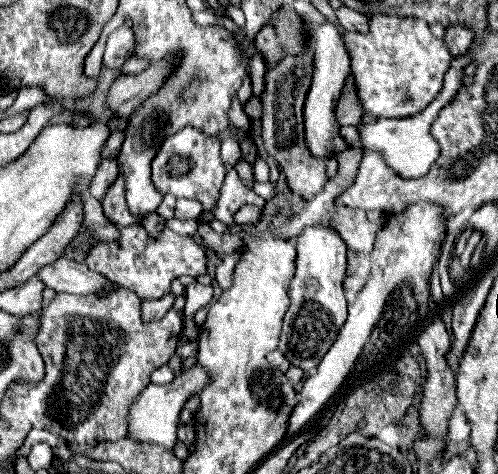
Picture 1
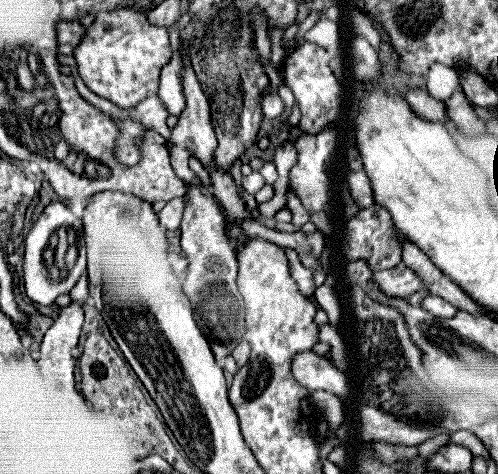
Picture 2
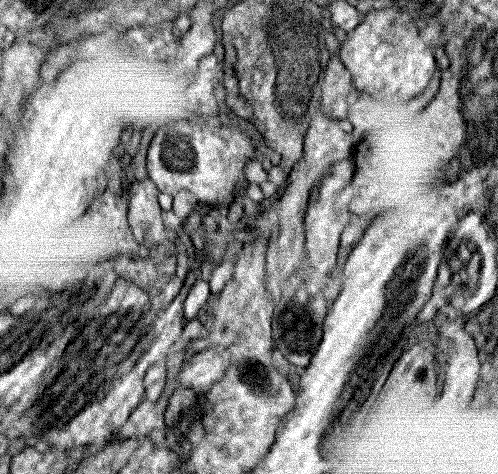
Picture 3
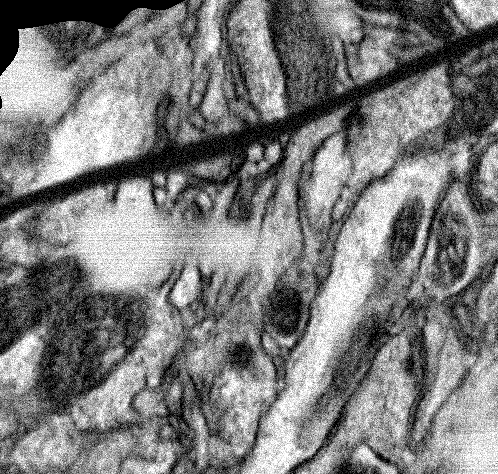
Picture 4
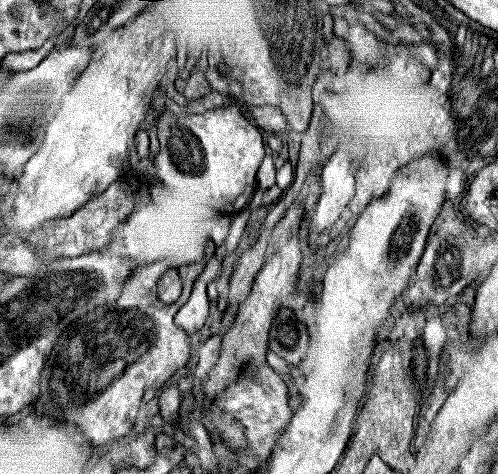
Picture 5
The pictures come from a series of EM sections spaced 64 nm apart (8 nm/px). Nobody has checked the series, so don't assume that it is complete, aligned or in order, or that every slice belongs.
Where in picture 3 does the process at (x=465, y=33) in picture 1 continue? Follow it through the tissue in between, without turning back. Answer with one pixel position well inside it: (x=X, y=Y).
(x=430, y=26)

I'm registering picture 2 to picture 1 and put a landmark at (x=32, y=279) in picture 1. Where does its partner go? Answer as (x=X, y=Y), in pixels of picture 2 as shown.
(x=419, y=285)

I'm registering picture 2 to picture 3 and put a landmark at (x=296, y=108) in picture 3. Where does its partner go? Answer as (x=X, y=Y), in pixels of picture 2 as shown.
(x=220, y=104)

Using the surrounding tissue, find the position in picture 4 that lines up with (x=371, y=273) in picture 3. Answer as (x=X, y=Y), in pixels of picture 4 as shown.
(x=361, y=248)

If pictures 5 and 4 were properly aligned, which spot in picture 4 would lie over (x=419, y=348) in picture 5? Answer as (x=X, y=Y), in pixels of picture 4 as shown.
(x=419, y=345)

